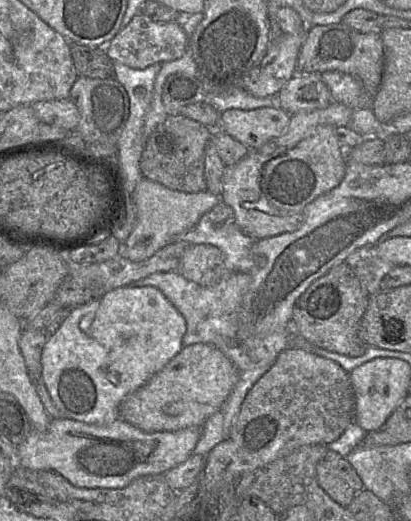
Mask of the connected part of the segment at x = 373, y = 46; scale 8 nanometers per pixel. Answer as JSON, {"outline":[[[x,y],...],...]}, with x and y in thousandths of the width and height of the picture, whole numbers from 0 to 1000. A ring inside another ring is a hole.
{"outline":[[[835,44],[776,48],[749,54],[730,94],[720,142],[822,136],[871,150],[886,175],[915,182],[934,136],[934,90],[920,63],[876,63]]]}

